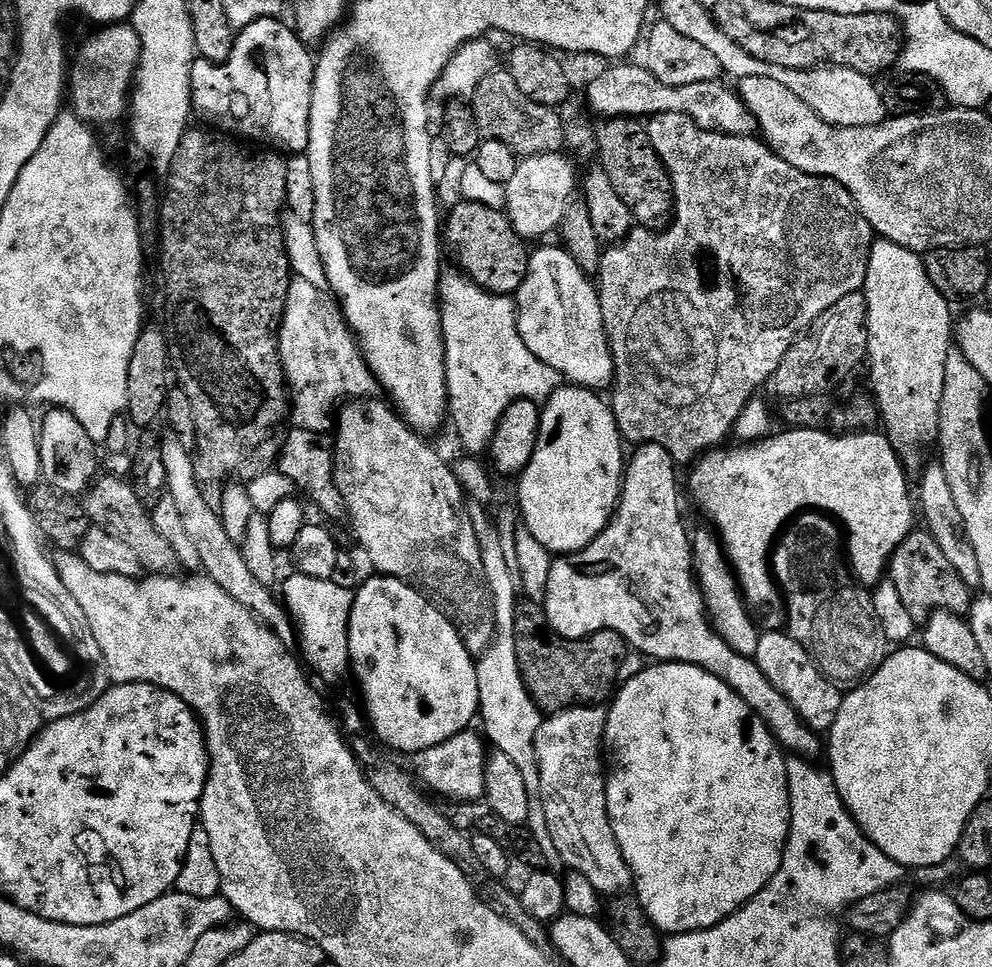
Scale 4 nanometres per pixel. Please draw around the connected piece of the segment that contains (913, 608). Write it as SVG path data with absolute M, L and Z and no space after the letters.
M914 530L896 547L888 561L886 576L898 590L898 598L902 598L906 610L910 610L912 620L927 621L936 611L949 611L960 617L969 615L974 599L973 589L968 588L927 530Z

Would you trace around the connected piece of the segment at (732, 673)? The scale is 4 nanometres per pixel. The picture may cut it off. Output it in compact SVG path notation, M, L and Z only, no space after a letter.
M642 444L635 451L626 464L620 502L602 534L581 552L560 554L553 559L548 591L542 603L542 609L548 615L547 627L564 640L586 640L595 632L617 632L635 651L637 648L642 655L653 656L653 661L696 664L738 693L746 706L750 706L750 710L768 725L781 749L789 753L792 751L791 755L796 758L819 761L822 740L812 733L815 732L813 725L806 723L794 706L790 706L786 697L772 685L770 678L762 674L755 659L730 650L730 646L726 646L724 639L713 630L708 613L704 610L704 595L700 593L696 574L692 570L691 547L675 548L672 545L672 539L680 532L679 526L672 524L672 508L680 504L676 497L677 462L666 448L657 444Z

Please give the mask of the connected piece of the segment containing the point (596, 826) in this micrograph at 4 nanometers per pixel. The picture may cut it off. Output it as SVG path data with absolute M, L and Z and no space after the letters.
M589 706L586 708L567 708L565 712L558 712L549 715L547 718L541 719L540 729L536 735L536 761L538 762L538 770L540 771L540 801L546 810L546 818L552 826L553 833L560 834L556 836L556 847L558 856L561 856L569 865L571 871L585 875L590 880L590 885L594 886L601 897L615 898L621 894L627 893L633 887L632 871L626 862L626 858L622 854L622 850L616 841L614 830L610 826L610 818L608 817L608 807L606 806L606 790L608 789L608 781L606 779L606 756L602 749L605 747L604 727L608 721L607 711L600 706Z

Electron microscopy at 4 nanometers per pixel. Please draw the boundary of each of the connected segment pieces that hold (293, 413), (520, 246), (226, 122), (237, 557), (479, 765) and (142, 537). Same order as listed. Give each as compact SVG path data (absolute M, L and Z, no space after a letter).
M293 279L278 334L284 337L284 345L280 347L280 360L284 364L286 384L290 389L290 420L293 420L291 423L295 427L311 432L331 433L334 428L334 417L341 405L381 395L381 386L376 381L375 372L369 369L368 361L364 359L352 325L344 317L341 305L327 291L302 279Z
M459 201L444 226L444 236L465 275L494 296L512 296L520 291L529 268L527 243L514 231L507 215L478 203Z
M269 18L239 29L226 62L215 64L208 58L197 59L192 65L192 106L195 115L209 120L204 122L213 129L244 142L259 142L281 154L304 154L310 142L310 102L314 94L316 60L313 53L312 56L308 53L311 52L309 45L297 36L295 27L288 25L287 28L282 21Z
M168 434L159 445L162 461L166 468L167 495L176 503L176 512L180 515L180 524L200 559L200 564L208 579L222 586L232 598L242 602L246 610L253 612L266 628L272 629L278 639L286 646L296 644L298 632L290 619L289 611L283 603L267 588L263 579L254 576L246 564L246 558L241 552L241 545L226 534L223 519L215 507L208 505L205 489L196 477L196 462L193 453L187 452L174 434Z
M475 730L459 732L454 734L454 738L442 742L430 750L415 753L417 772L415 775L418 777L419 783L425 789L433 788L437 792L437 794L435 793L437 797L445 796L444 800L448 802L483 801L488 791L488 766L486 751L484 752L486 740L479 731L476 732Z
M105 477L106 480L99 479L87 495L87 502L84 502L84 509L90 522L98 526L112 538L124 542L127 546L134 549L142 565L149 563L148 544L153 547L153 562L156 563L152 568L155 575L173 575L176 568L172 565L177 562L178 554L175 548L158 532L153 522L148 519L144 505L133 492L132 486L119 477Z

